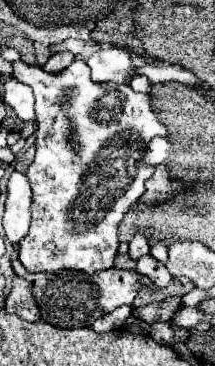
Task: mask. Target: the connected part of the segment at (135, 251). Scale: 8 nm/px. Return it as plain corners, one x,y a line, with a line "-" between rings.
135,236
129,244
129,254
133,256
133,260
139,260
141,256
149,254
149,244
145,240
145,236

